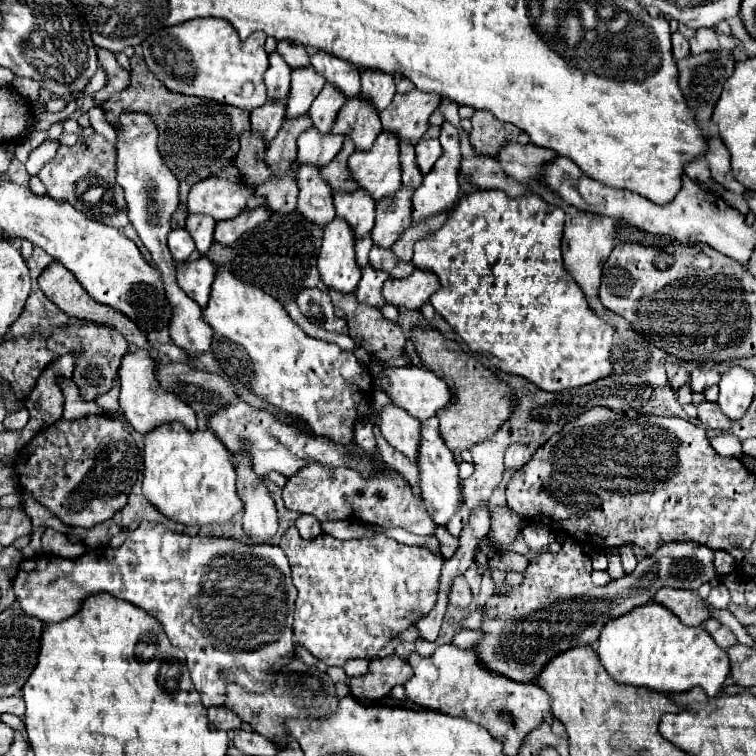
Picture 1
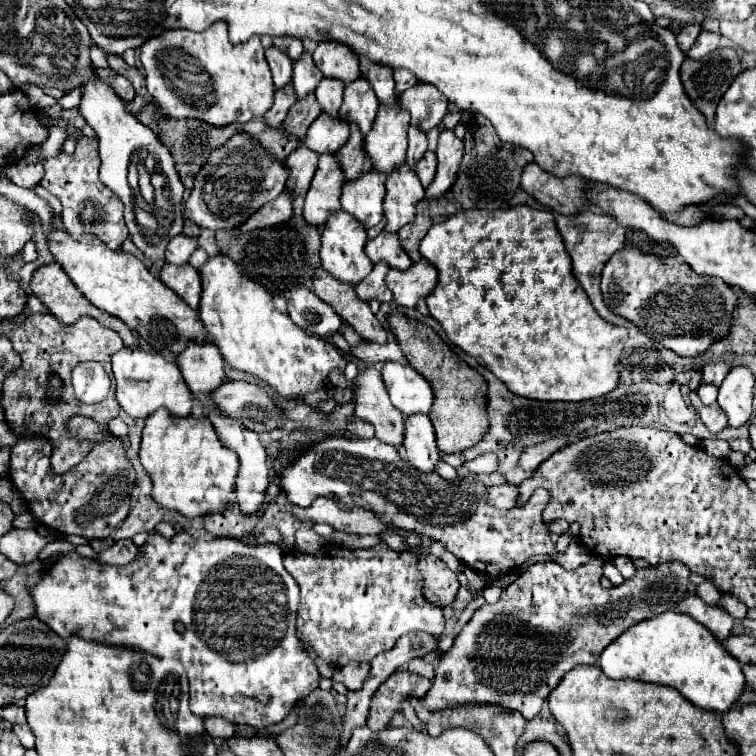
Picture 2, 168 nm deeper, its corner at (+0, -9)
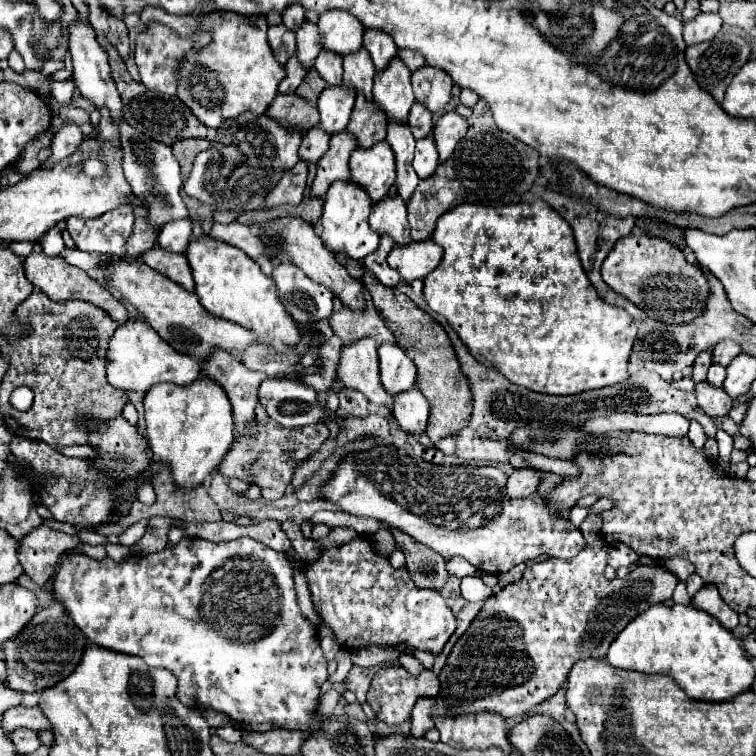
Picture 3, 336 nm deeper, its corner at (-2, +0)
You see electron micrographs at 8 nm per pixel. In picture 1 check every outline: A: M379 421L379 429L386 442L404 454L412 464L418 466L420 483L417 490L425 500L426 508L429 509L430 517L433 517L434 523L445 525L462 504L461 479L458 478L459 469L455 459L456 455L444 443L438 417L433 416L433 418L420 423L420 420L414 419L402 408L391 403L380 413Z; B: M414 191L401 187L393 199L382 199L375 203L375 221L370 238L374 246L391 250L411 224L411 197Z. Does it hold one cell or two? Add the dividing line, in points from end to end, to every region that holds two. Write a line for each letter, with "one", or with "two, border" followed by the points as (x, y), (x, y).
A: two, border (421, 423), (421, 439), (417, 465)
B: one

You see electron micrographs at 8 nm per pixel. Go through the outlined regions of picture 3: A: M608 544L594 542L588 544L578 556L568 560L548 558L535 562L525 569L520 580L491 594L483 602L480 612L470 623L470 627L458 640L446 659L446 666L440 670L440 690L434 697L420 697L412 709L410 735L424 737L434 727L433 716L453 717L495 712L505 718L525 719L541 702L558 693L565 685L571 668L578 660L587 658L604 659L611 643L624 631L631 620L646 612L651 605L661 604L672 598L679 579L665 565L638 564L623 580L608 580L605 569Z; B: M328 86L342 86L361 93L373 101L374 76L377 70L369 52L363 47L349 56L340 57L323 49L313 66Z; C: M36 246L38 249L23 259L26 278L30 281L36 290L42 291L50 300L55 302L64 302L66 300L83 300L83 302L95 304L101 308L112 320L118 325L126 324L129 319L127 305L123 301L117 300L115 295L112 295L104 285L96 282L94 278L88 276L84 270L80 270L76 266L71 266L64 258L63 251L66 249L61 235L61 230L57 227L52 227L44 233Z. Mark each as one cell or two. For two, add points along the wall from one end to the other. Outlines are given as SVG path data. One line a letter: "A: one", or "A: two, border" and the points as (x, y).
A: one
B: two, border (343, 57), (342, 71), (342, 84)
C: two, border (37, 249), (47, 255), (62, 254)

